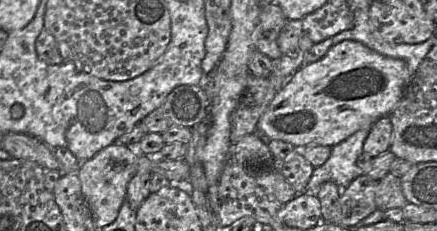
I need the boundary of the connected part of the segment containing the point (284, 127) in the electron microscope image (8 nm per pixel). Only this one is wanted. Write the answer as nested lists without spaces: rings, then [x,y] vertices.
[[[345,40],[332,46],[322,59],[301,66],[291,76],[261,115],[257,130],[268,140],[291,143],[301,154],[305,146],[334,147],[358,130],[372,127],[378,119],[388,116],[402,99],[412,76],[404,60],[381,55],[361,42]]]

